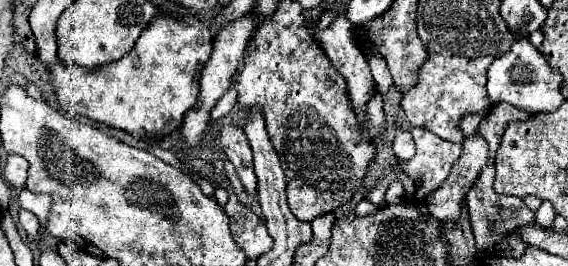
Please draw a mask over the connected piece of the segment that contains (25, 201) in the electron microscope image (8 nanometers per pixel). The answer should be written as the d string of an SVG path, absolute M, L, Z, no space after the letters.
M24 189L18 197L20 205L32 213L36 213L36 217L40 219L42 227L46 227L46 219L48 219L48 209L50 209L50 195L36 195L36 193L30 193L28 189Z

